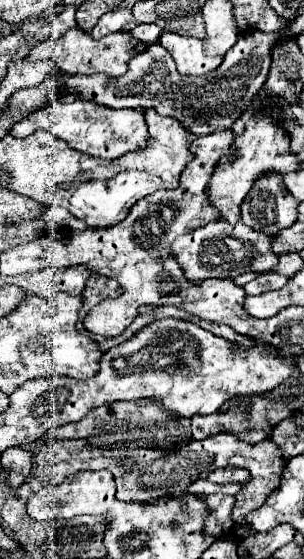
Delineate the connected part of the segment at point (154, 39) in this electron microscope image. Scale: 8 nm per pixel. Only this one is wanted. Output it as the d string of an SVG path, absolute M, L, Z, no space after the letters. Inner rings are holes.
M138 25L134 31L132 31L140 41L144 41L146 45L152 45L152 43L158 43L160 35L162 35L162 29L160 27L154 27L154 25Z

